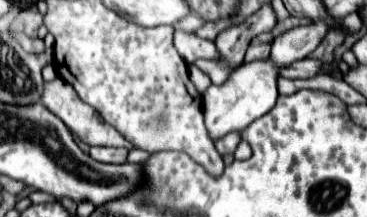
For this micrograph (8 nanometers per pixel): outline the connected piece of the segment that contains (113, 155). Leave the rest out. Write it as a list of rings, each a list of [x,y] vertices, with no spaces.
[[[92,147],[90,155],[100,163],[126,163],[128,149],[124,149],[124,147]]]

